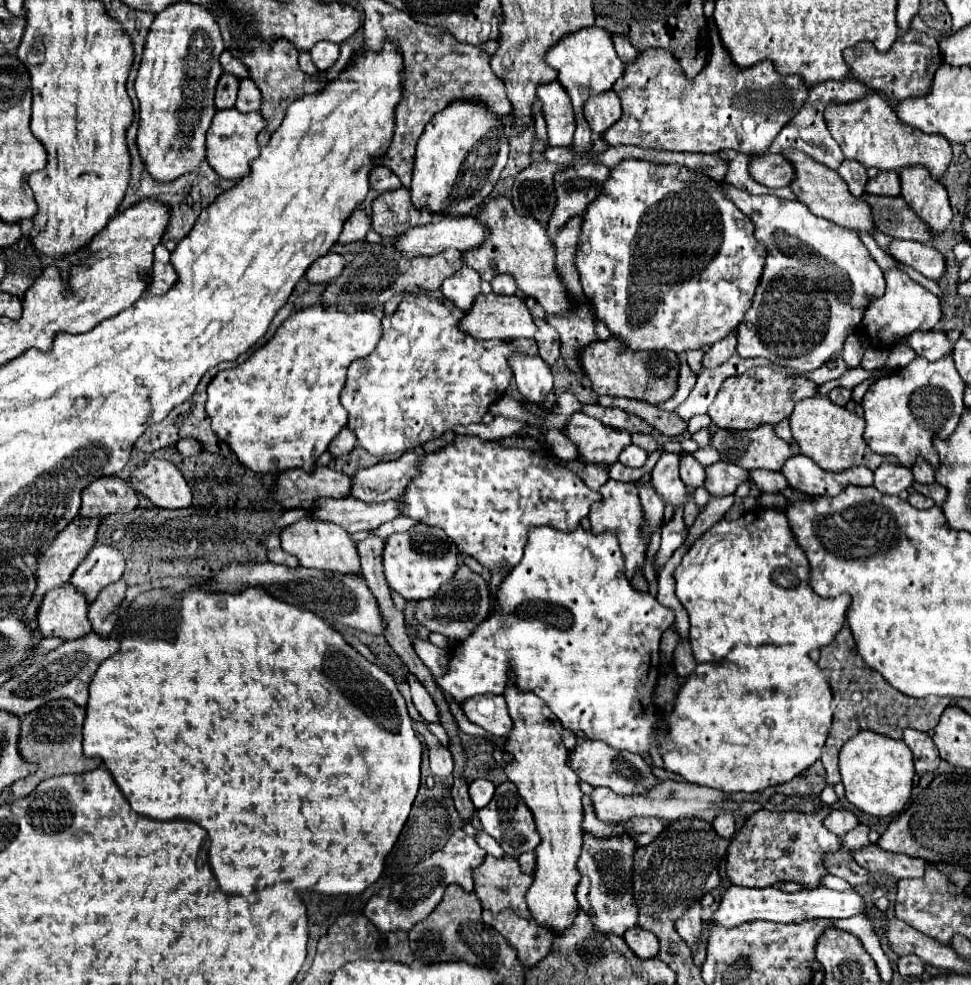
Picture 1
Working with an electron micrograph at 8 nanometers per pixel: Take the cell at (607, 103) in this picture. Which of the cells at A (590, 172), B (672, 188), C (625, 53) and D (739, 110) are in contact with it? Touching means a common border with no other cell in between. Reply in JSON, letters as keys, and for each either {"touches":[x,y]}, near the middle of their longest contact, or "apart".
{"A":"apart","B":"apart","C":"apart","D":{"touches":[619,114]}}

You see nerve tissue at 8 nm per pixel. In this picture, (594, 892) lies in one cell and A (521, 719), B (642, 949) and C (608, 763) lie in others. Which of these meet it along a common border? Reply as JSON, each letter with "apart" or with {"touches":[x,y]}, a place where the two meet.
{"A":{"touches":[579,872]},"B":{"touches":[627,929]},"C":"apart"}

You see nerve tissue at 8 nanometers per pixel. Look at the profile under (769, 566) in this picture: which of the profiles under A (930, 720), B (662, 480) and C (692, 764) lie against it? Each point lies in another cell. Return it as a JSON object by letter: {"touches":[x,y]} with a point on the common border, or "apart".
{"A":{"touches":[833,638]},"B":"apart","C":{"touches":[757,645]}}

